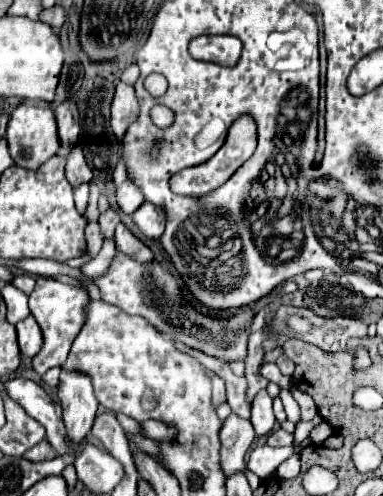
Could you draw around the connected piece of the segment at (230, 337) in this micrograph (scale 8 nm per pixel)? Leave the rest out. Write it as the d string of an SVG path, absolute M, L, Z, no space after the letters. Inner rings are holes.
M115 255L109 271L95 277L94 283L98 287L101 298L106 303L119 305L123 311L131 315L145 317L151 325L157 327L163 335L177 335L177 341L199 349L207 355L221 357L225 361L237 361L247 355L247 337L249 337L249 325L253 321L255 311L251 307L243 307L235 313L231 313L227 319L217 317L205 317L197 311L197 307L189 305L183 295L183 283L179 277L169 275L159 263L135 263L133 259L127 259L127 255ZM177 285L177 293L175 293Z

